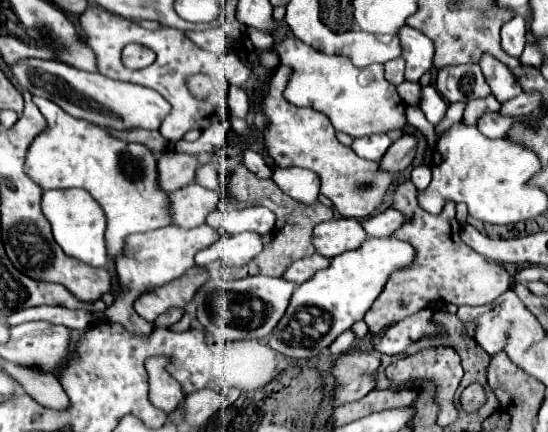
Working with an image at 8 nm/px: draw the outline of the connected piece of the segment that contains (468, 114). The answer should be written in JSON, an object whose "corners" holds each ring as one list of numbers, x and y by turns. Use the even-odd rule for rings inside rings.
{"corners":[[490,94,488,98,476,98,476,100,468,102,462,120,464,120,466,124,476,124,476,120,478,120,482,114,486,114,486,112,494,112,494,110,500,110,500,106,502,106,502,104,496,100,494,94]]}

